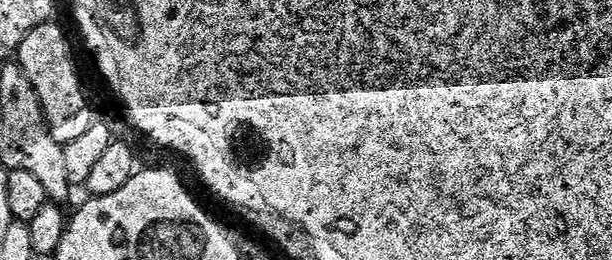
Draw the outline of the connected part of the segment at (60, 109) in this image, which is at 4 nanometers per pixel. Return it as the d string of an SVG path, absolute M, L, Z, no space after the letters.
M55 22L37 26L37 30L30 32L17 49L17 63L37 94L39 105L43 107L43 119L47 121L52 138L62 145L81 138L81 134L91 128L93 117L87 105L87 96L83 93L83 84L79 81L79 72L75 69L75 56L71 53L71 44L66 34Z

